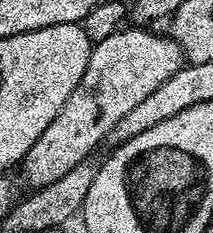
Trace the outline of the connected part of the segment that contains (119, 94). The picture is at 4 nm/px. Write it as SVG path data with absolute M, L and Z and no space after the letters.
M126 26L91 47L84 78L76 82L76 90L68 94L68 102L60 106L60 114L56 114L48 130L36 138L36 146L28 150L20 165L22 176L31 189L48 186L64 178L72 166L90 160L112 126L183 67L184 57L177 42L152 31L145 27Z

